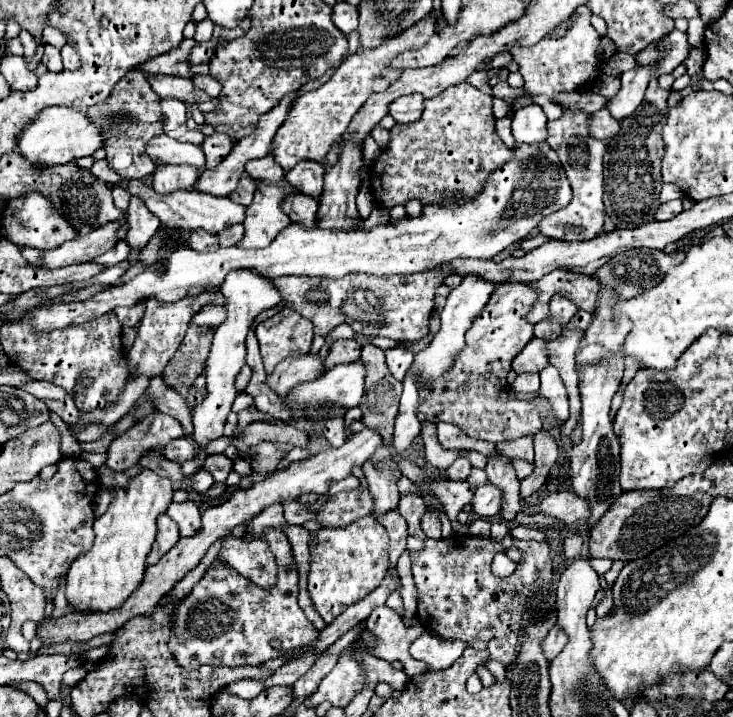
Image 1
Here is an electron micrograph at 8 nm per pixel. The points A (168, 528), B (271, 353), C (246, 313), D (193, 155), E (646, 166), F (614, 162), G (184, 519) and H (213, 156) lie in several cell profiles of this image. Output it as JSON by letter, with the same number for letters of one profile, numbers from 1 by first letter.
{"A":1,"B":2,"C":3,"D":4,"E":5,"F":5,"G":6,"H":7}

